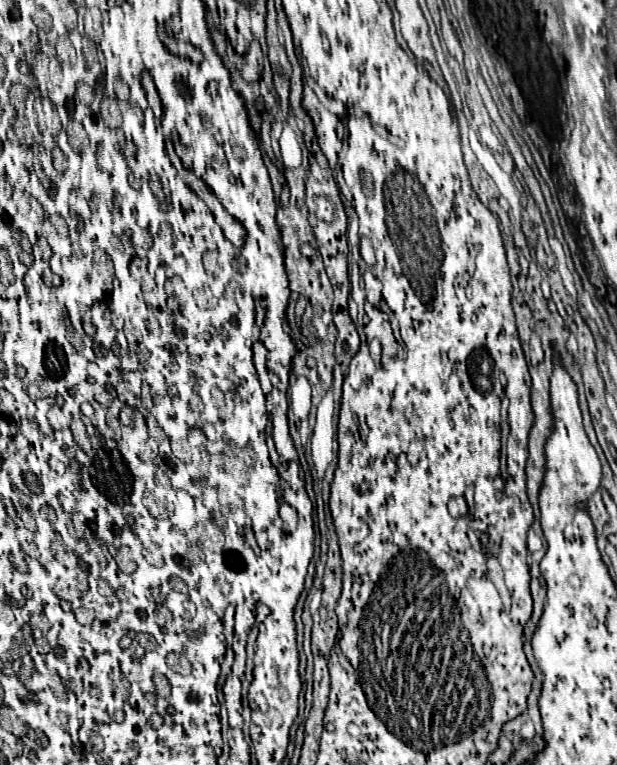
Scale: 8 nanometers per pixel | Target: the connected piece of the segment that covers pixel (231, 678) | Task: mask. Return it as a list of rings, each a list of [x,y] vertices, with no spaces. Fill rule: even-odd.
[[[232,672],[225,680],[222,688],[228,713],[235,713],[242,709],[241,691],[242,681],[238,674]]]

